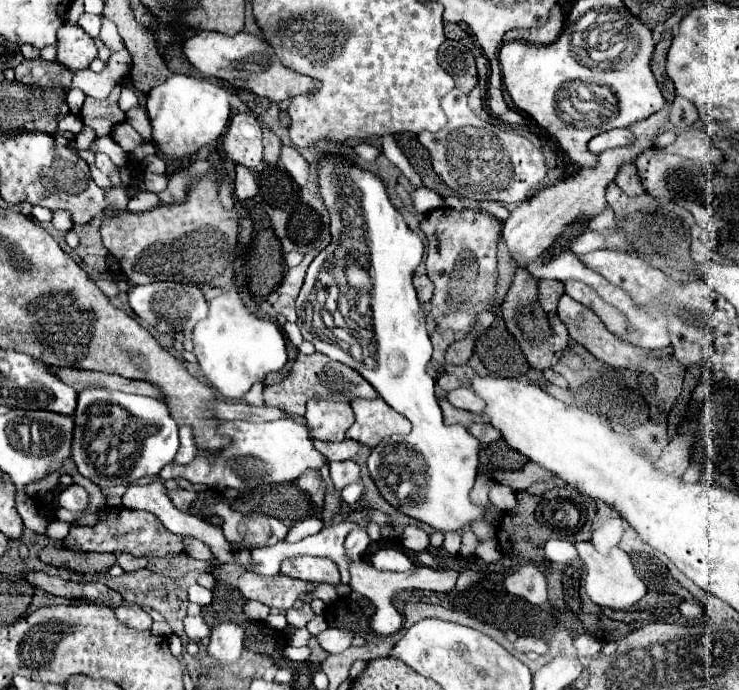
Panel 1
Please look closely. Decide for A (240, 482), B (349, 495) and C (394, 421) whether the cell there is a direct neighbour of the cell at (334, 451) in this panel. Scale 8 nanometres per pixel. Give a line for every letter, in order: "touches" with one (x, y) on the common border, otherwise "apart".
A: touches (319, 451)
B: apart
C: touches (353, 440)

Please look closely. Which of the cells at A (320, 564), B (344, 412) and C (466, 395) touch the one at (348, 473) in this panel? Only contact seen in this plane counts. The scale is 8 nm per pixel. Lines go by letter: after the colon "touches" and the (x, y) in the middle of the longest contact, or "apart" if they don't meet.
A: apart
B: apart
C: apart

